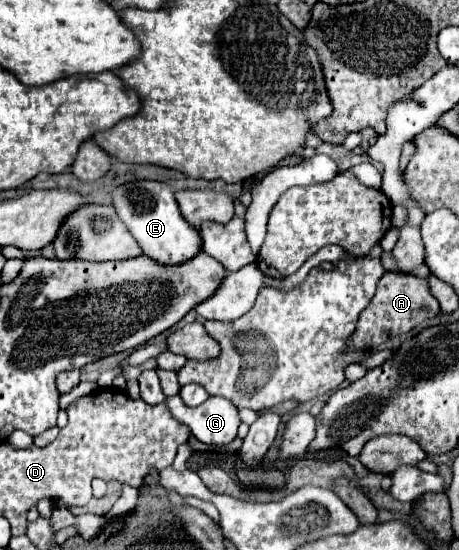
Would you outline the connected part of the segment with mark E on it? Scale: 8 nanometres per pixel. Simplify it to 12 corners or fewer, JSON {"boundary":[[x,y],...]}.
{"boundary":[[158,180],[112,190],[142,252],[180,264],[202,250],[174,190]]}

